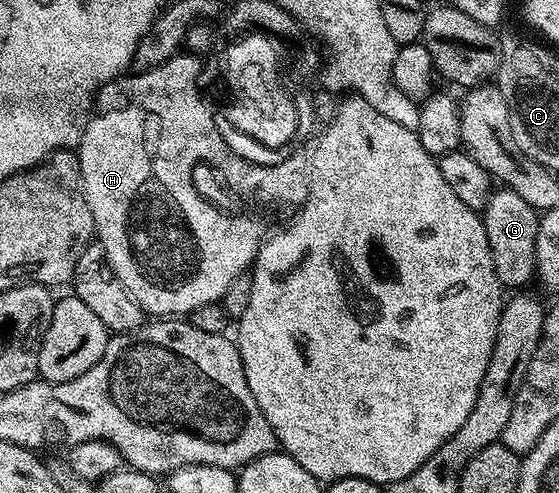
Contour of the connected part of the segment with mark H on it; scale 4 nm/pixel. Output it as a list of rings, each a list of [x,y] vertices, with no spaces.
[[[178,53],[165,61],[164,64],[140,70],[138,73],[134,73],[135,75],[124,74],[118,79],[112,79],[104,87],[100,87],[97,96],[99,115],[92,114],[88,118],[86,125],[83,126],[83,136],[77,148],[79,178],[83,181],[83,196],[89,205],[89,213],[93,213],[97,243],[103,246],[102,254],[109,261],[109,265],[113,269],[114,275],[121,281],[121,285],[131,295],[131,299],[137,301],[139,308],[151,317],[187,317],[190,316],[193,309],[197,309],[197,305],[220,302],[225,289],[229,289],[232,281],[238,275],[244,274],[255,261],[257,244],[260,239],[254,221],[246,219],[243,215],[226,215],[228,212],[224,208],[202,199],[191,180],[191,170],[195,165],[208,163],[219,172],[223,182],[236,196],[239,194],[241,198],[248,199],[251,203],[295,203],[294,205],[299,205],[309,193],[309,159],[306,154],[302,155],[301,152],[292,150],[285,157],[285,161],[281,161],[277,165],[257,165],[245,161],[245,157],[237,157],[237,153],[233,153],[233,149],[229,149],[229,145],[225,145],[221,133],[217,133],[213,111],[207,108],[206,101],[199,96],[199,74],[203,71],[203,67],[199,63],[202,63],[200,56]]]

